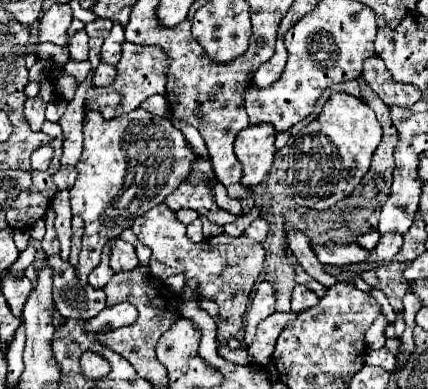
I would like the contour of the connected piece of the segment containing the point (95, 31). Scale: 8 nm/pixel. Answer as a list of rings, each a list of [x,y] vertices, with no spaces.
[[[98,18],[98,20],[90,22],[90,24],[86,24],[84,30],[86,30],[88,36],[102,36],[102,38],[106,38],[110,34],[110,28],[112,28],[112,22],[110,20]]]

